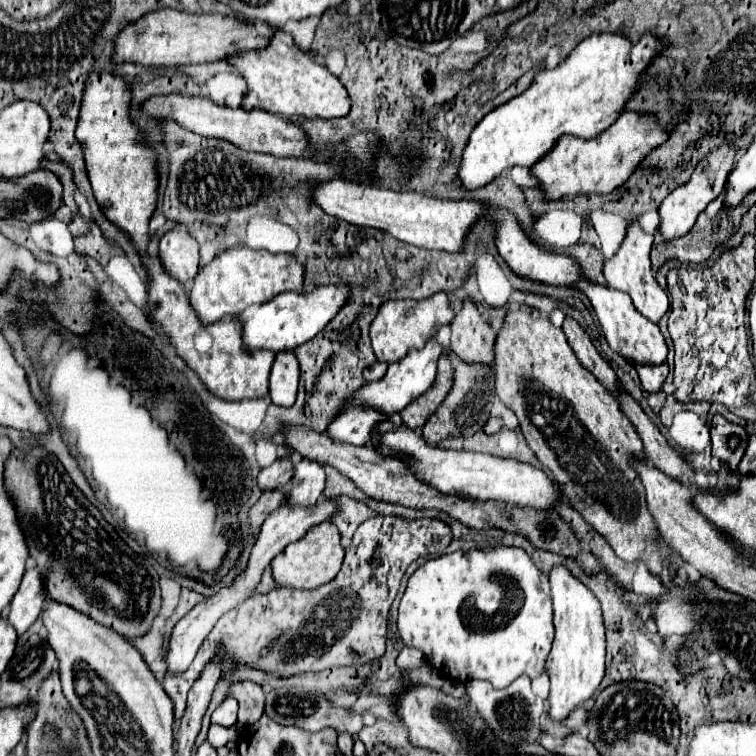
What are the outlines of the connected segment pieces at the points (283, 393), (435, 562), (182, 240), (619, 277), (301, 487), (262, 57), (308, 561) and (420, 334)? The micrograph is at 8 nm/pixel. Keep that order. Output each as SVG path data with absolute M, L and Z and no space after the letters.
M292 351L276 355L270 373L270 399L278 407L292 407L296 401L296 389L300 379L300 367Z
M500 547L490 551L470 549L468 553L450 553L430 559L410 577L398 609L398 631L408 647L424 653L426 661L444 677L456 681L490 681L496 689L508 687L516 677L538 677L544 671L550 653L554 625L552 599L542 593L542 577L532 559L518 547Z
M184 227L170 229L160 239L160 259L172 277L186 283L198 273L198 243Z
M632 221L628 225L626 237L624 237L620 249L614 253L612 259L606 259L604 261L602 273L606 277L606 283L612 289L624 291L624 293L628 293L632 297L632 303L634 303L634 307L636 307L638 313L642 313L650 321L658 323L658 319L668 311L670 303L668 303L668 295L656 283L656 279L652 275L652 269L650 269L650 247L652 247L652 241L654 241L654 237L648 235L648 233L644 233L638 221Z
M302 459L296 465L292 481L294 481L294 485L288 493L288 503L300 505L300 507L312 507L322 497L326 473L320 463Z
M276 33L276 41L272 41L272 45L268 45L268 49L262 49L260 53L242 53L240 57L230 57L228 59L246 79L248 83L248 97L244 97L244 105L242 109L252 111L252 109L262 109L268 113L278 113L284 117L304 117L304 119L340 119L346 117L350 113L350 99L348 93L344 89L344 85L320 63L316 63L312 59L312 55L304 49L300 49L290 33Z
M324 521L316 527L312 527L300 541L288 545L274 561L272 571L274 579L280 587L292 587L292 589L316 589L328 581L332 581L344 561L344 547L340 543L338 527L332 521Z
M436 293L424 301L388 301L380 307L372 327L370 327L370 339L372 349L378 361L384 363L396 363L400 361L408 349L424 347L430 337L436 335L436 331L442 325L448 325L452 321L452 309L448 305L446 293Z

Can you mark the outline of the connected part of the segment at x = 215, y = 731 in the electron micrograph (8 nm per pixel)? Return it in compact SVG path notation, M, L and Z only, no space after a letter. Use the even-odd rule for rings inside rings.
M237 722L234 727L225 728L220 725L211 724L207 741L215 748L225 746L229 741L234 740L242 730L242 725Z

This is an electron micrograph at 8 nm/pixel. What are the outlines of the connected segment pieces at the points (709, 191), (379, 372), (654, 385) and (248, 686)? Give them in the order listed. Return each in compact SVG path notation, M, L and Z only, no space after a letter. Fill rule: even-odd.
M720 145L716 149L712 149L694 169L692 177L688 183L680 185L678 189L674 189L660 205L660 233L664 239L676 239L676 237L682 237L686 235L694 223L696 223L696 217L700 215L700 211L704 211L708 207L708 203L712 203L722 191L724 191L724 185L728 181L728 175L732 171L732 165L734 165L734 157L736 157L736 147L734 145Z
M374 363L374 365L366 367L364 369L364 379L366 381L380 381L384 377L384 373L386 373L386 367L388 365L384 365L384 363Z
M634 363L634 369L638 371L642 387L648 393L660 391L664 381L666 381L666 377L668 377L668 365L666 363L662 363L662 365L640 365L640 363Z
M244 681L232 685L232 697L238 699L238 721L244 722L244 725L252 725L262 717L266 697L256 683Z

